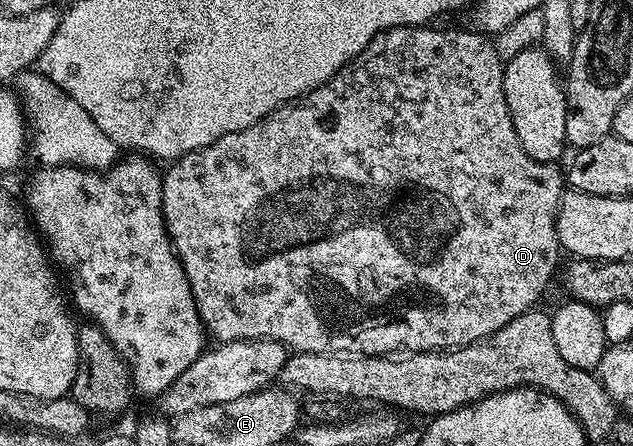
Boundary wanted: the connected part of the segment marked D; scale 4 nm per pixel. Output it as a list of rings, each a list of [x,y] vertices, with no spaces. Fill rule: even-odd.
[[[425,25],[422,27],[395,27],[389,31],[383,31],[370,45],[360,54],[357,59],[338,73],[333,79],[328,79],[321,87],[315,87],[303,101],[293,101],[285,106],[271,111],[264,119],[260,119],[254,125],[250,125],[241,131],[226,133],[218,137],[210,145],[206,145],[200,151],[191,151],[175,160],[172,167],[162,175],[162,213],[164,214],[164,228],[168,231],[168,237],[172,241],[172,249],[180,258],[182,269],[190,281],[190,289],[194,293],[196,308],[200,319],[206,324],[206,331],[220,343],[234,343],[239,339],[272,339],[276,343],[282,343],[293,352],[309,351],[310,353],[344,353],[351,349],[361,355],[383,355],[396,353],[399,347],[408,353],[418,351],[443,351],[465,347],[476,343],[479,339],[485,339],[493,335],[498,329],[502,329],[514,317],[518,317],[524,311],[533,310],[540,299],[540,294],[548,287],[552,274],[561,266],[560,255],[562,248],[560,238],[556,232],[556,214],[560,208],[560,201],[566,194],[566,175],[563,170],[559,171],[556,163],[536,163],[534,157],[522,149],[518,141],[518,133],[510,121],[510,113],[504,96],[504,63],[498,57],[496,44],[487,34],[479,30],[472,31],[435,31],[435,26]]]

